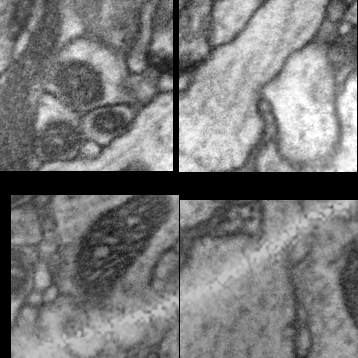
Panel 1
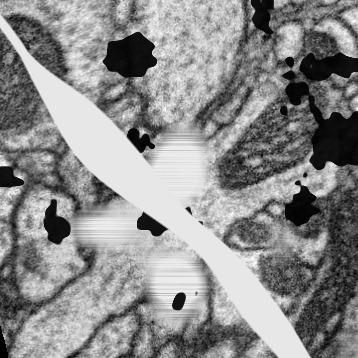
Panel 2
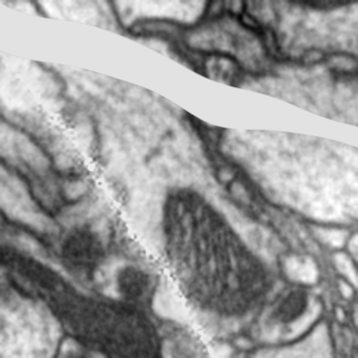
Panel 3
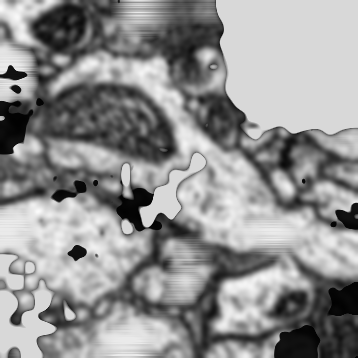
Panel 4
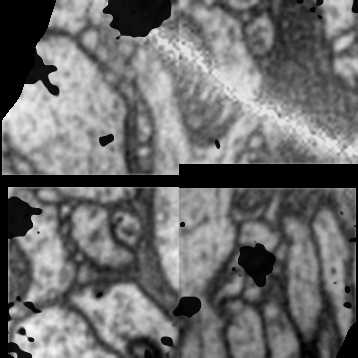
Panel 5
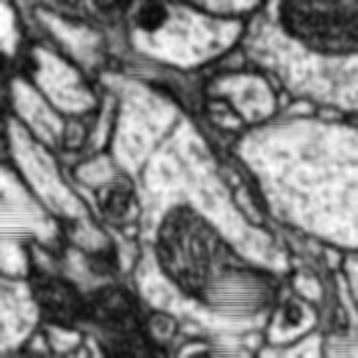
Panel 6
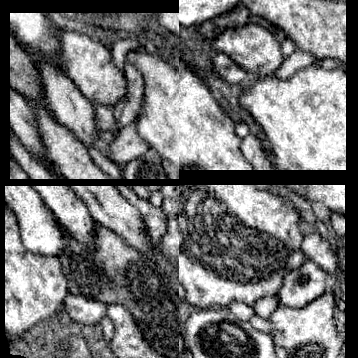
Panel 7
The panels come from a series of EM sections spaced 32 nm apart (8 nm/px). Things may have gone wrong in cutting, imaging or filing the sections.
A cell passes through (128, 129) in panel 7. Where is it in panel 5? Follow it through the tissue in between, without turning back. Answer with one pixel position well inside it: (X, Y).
(258, 234)

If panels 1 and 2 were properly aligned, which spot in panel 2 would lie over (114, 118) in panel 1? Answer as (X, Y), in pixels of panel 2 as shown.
(250, 236)

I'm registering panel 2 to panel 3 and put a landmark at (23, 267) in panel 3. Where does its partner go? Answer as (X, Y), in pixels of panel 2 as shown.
(307, 332)

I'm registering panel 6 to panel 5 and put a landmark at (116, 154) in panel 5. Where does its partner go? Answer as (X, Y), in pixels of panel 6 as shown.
(254, 167)

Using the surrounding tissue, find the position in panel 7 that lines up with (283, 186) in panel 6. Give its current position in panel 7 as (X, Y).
(289, 138)

